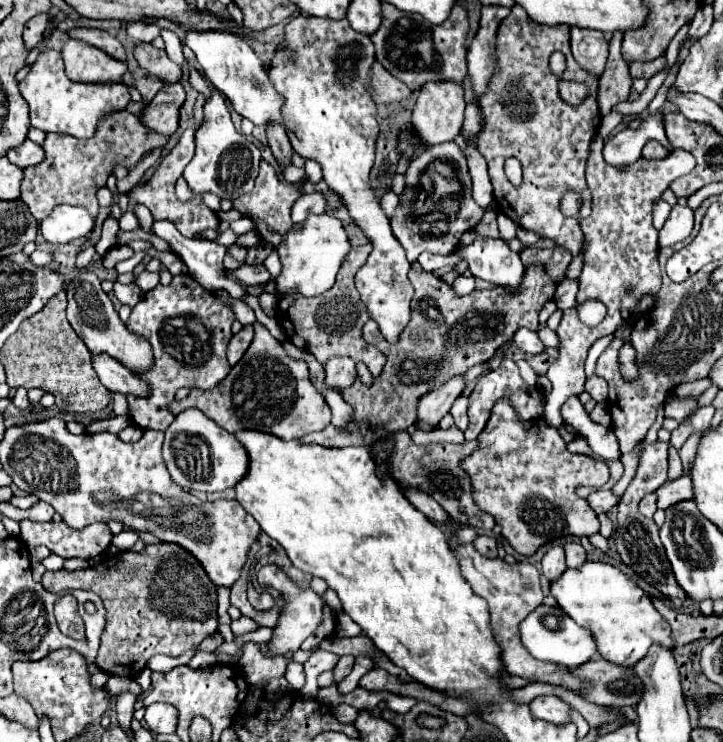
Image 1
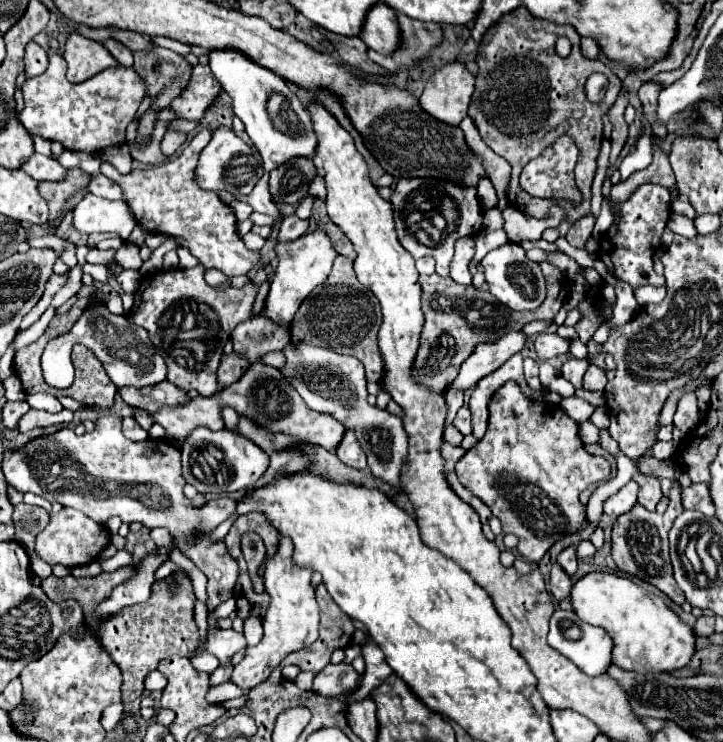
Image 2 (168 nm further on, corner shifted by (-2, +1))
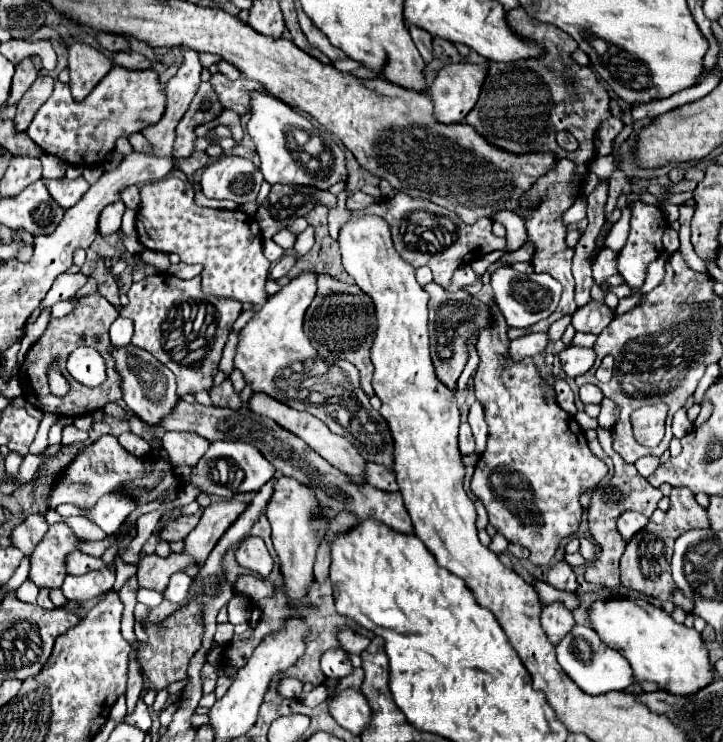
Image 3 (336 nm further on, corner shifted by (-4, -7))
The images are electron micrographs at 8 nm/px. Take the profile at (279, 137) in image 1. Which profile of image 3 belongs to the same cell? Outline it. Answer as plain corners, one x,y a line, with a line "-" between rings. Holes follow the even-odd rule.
275,184
269,196
261,202
255,220
263,238
273,238
279,230
287,228
295,218
305,216
315,206
337,206
337,198
331,192
311,190
311,186
283,186

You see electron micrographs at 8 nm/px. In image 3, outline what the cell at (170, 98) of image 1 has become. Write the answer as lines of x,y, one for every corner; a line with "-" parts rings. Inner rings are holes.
213,74
211,76
211,84
223,104
223,108
237,112
239,116
251,110
251,94
253,92
261,92
265,94
263,84
249,80
249,78
239,78
239,80
229,80
223,74

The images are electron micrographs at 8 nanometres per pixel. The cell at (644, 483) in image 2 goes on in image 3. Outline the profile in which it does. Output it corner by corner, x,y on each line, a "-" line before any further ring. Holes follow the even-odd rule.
599,428
597,430
597,438
599,438
603,450
611,456
611,460
615,464
615,474
613,474
613,478
605,486
599,486
591,494
591,502
589,502
589,534
591,534
593,542
601,548
601,554
597,554
595,560
585,568
585,580
591,582
591,584
601,584
603,588
611,590
611,588
617,588
621,584
620,560
626,546
626,542
617,529
617,518
623,512
627,512
627,510
637,510
637,512
641,512
641,514
645,514
649,518
653,514
653,510
657,508
657,502
661,500
663,494
661,494
661,490
653,488
643,476
639,476
633,464
627,464
611,448
611,434
609,434
609,430

